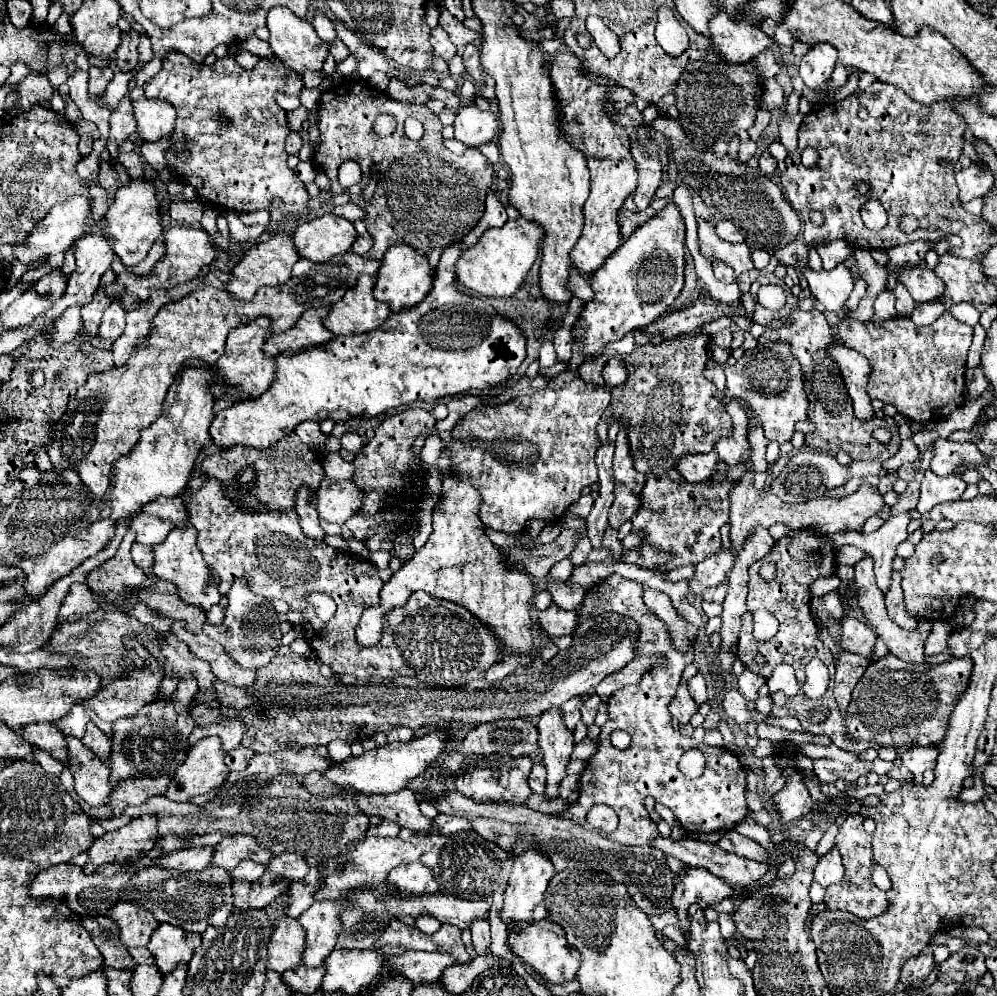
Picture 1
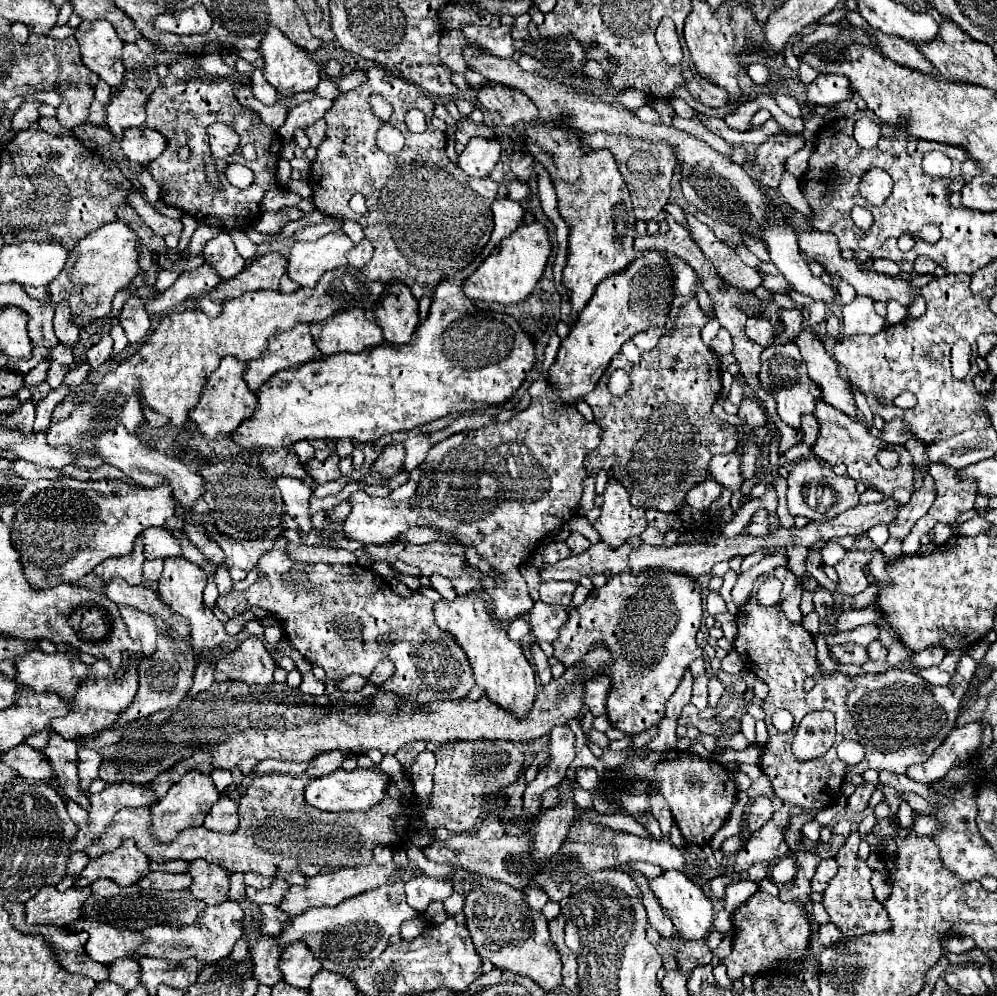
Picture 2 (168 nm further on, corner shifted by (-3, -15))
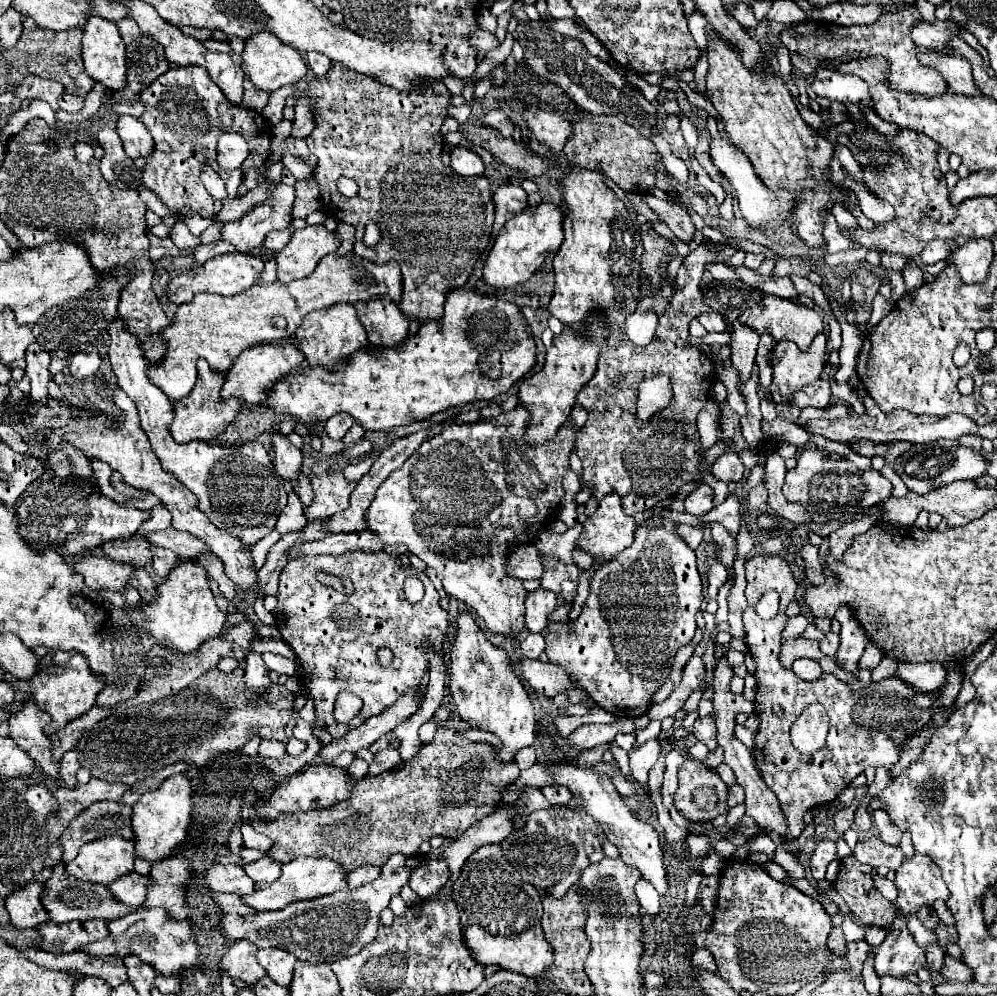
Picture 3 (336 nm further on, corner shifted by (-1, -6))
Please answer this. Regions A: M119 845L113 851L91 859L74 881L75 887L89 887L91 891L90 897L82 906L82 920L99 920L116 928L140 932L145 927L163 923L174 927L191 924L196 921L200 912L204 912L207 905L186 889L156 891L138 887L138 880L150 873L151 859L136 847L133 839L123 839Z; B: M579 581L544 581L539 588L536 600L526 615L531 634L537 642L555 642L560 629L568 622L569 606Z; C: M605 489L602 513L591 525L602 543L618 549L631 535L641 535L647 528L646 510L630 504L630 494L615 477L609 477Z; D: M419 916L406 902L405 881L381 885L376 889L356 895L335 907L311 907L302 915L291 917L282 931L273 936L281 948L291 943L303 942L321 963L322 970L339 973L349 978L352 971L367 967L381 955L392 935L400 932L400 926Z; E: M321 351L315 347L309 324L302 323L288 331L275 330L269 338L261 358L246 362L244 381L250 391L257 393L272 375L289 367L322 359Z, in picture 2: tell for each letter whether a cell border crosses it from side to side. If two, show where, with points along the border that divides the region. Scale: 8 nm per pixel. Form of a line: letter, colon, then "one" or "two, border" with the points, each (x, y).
A: two, border (135, 884), (122, 886), (108, 878), (100, 877), (88, 886)
B: two, border (539, 600), (556, 603), (567, 608)
C: one
D: one
E: one

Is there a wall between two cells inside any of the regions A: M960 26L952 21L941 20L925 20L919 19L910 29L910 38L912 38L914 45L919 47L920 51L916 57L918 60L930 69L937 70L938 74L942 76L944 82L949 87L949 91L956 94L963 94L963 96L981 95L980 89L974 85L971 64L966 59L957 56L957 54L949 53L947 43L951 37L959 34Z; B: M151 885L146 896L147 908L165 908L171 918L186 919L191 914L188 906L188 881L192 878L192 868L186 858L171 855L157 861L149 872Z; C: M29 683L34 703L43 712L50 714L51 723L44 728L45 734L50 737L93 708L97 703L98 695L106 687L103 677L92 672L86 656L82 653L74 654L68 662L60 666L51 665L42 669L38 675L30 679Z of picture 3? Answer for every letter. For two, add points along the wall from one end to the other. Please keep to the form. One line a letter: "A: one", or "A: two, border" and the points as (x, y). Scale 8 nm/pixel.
A: two, border (920, 50), (925, 48), (947, 50)
B: one
C: one

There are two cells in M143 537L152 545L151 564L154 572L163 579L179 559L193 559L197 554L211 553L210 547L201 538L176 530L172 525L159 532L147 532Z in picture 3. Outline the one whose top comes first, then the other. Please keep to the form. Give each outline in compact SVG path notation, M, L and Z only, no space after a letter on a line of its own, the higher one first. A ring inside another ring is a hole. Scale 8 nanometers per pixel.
M172 525L159 532L147 532L143 537L152 547L165 548L178 555L179 559L193 559L197 554L211 553L210 547L201 538L176 530Z
M152 547L151 564L154 567L154 572L163 579L167 577L170 569L173 568L178 561L179 556L174 552L167 551L167 549L161 547Z

